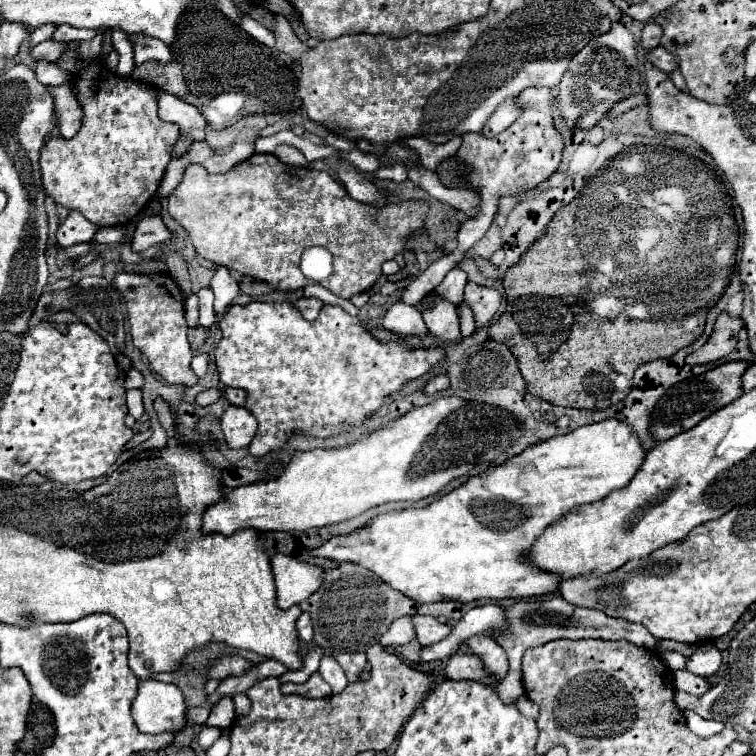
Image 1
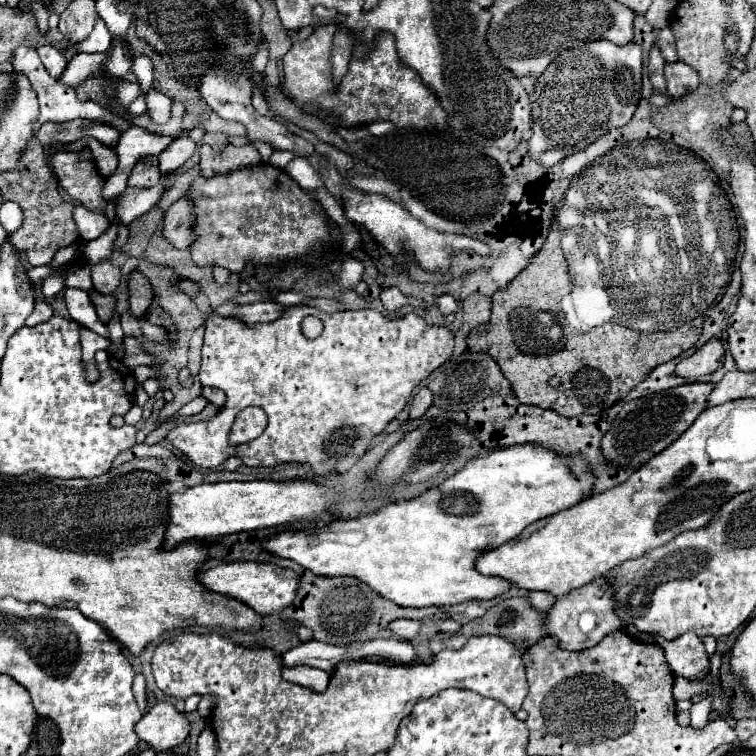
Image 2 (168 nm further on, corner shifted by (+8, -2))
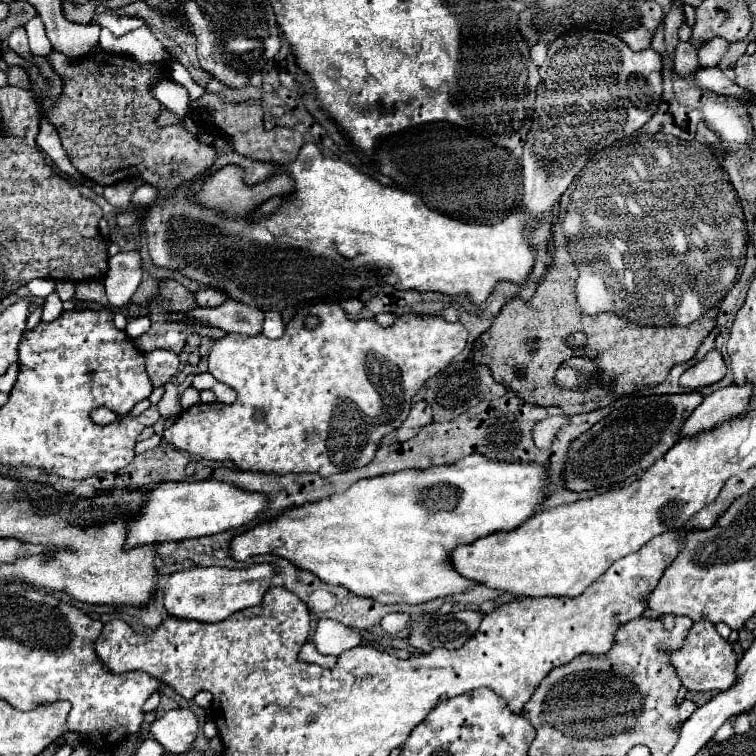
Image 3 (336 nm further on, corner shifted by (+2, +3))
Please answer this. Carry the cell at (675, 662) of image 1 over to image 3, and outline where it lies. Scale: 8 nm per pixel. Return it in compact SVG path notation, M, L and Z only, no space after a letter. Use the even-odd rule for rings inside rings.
M707 619L693 623L683 647L677 653L673 653L671 663L675 665L683 687L687 687L689 691L725 691L735 683L737 657L733 653L733 647L727 639L721 639L715 625Z

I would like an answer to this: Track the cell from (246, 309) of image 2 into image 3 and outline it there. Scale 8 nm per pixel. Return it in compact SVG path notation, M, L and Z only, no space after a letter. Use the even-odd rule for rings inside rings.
M233 299L225 301L223 305L211 309L211 307L199 307L185 315L173 315L173 321L189 319L205 325L215 325L227 333L243 333L243 335L257 335L261 333L265 313L257 307L247 307L245 303L235 303Z

